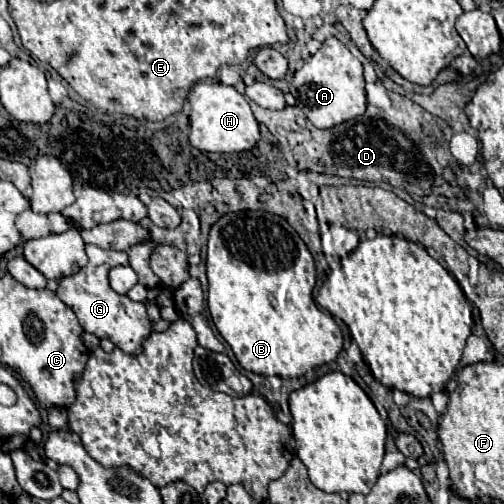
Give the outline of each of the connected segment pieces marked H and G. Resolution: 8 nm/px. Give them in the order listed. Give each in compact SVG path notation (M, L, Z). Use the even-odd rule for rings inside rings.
M196 83L188 95L190 101L190 143L200 151L212 153L238 153L250 151L258 139L260 129L258 121L252 115L252 109L244 95L234 87L222 83Z
M86 245L88 265L78 273L60 279L56 295L74 311L86 333L98 339L110 339L118 349L128 355L138 355L142 351L144 339L150 335L150 319L146 315L146 303L136 303L126 295L118 295L108 283L108 271L118 265L128 265L128 255L124 251L100 249L96 245Z

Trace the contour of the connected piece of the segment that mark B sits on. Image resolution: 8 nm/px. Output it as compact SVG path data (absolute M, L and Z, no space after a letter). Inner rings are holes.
M240 211L240 213L226 213L222 215L210 229L208 235L208 257L206 257L206 269L208 269L208 311L212 315L212 321L218 329L218 333L224 337L224 341L232 347L234 357L238 359L238 363L252 373L270 377L270 375L280 375L280 377L302 377L304 373L312 371L314 367L320 367L324 363L330 363L338 357L338 353L342 351L342 331L336 325L336 321L332 319L330 313L322 311L316 307L314 299L312 299L312 289L314 289L314 281L316 281L316 269L314 269L314 259L308 251L308 247L304 245L304 241L300 239L300 235L288 225L286 219L266 213L266 211Z

